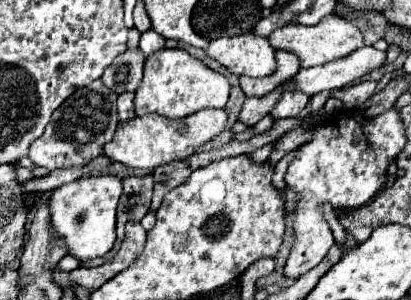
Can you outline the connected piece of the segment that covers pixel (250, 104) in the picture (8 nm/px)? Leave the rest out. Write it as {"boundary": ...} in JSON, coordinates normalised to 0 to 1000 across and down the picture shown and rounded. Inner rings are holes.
{"boundary":[[[676,287],[667,293],[662,307],[642,313],[642,320],[608,320],[594,333],[594,353],[589,353],[589,373],[584,373],[584,400],[603,420],[618,420],[623,407],[633,407],[667,353],[672,340],[681,333],[681,313],[696,300],[696,287]]]}

